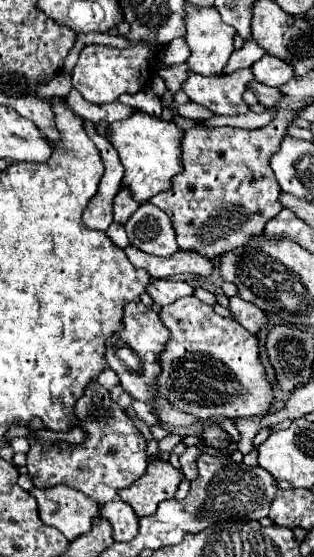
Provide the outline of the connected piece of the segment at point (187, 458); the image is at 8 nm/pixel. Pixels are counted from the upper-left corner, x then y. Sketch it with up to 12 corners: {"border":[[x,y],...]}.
{"border":[[188,447],[180,455],[180,469],[188,481],[194,481],[196,455],[202,451],[198,447]]}

